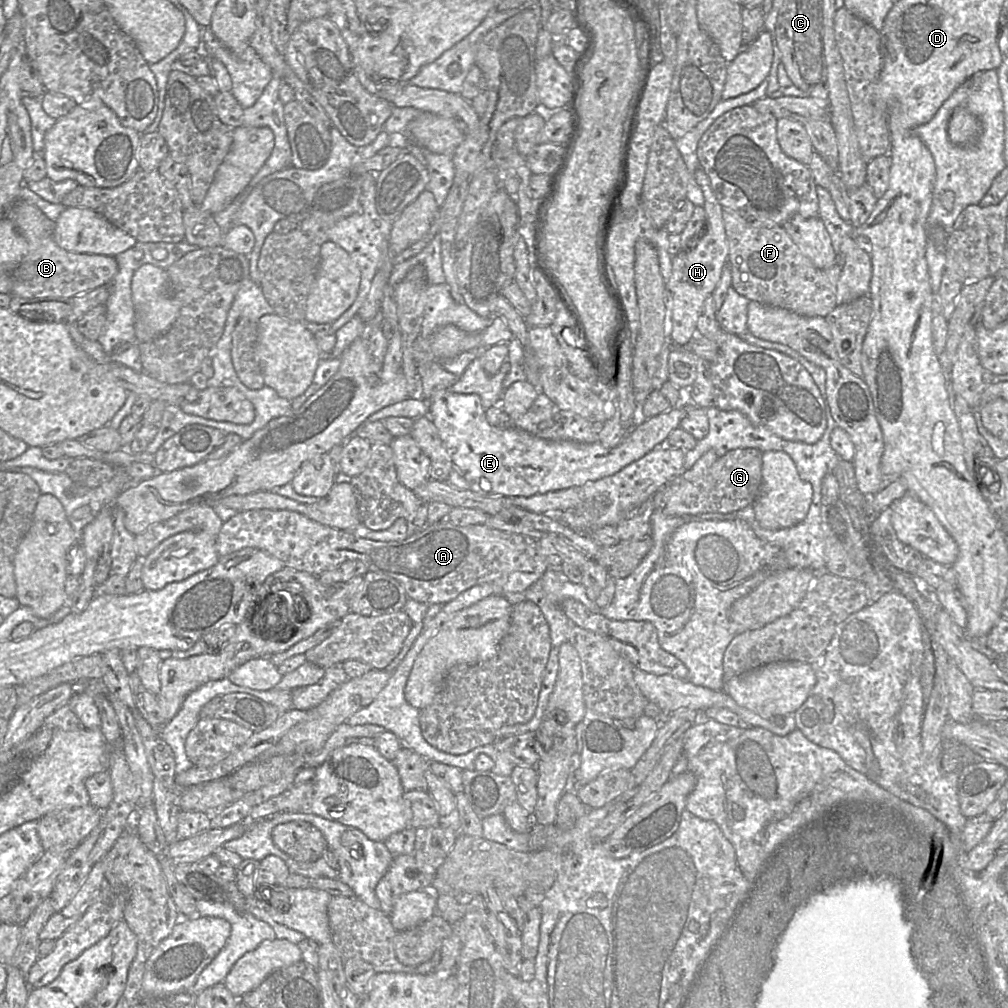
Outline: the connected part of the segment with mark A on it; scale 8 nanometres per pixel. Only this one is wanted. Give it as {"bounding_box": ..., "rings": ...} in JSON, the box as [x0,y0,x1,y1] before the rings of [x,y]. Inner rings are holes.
{"bounding_box":[216,509,562,605],"rings":[[[253,509],[242,511],[223,522],[216,536],[216,551],[225,556],[246,547],[253,547],[276,557],[284,567],[318,576],[346,561],[361,561],[367,572],[393,577],[402,584],[407,598],[428,605],[445,604],[474,586],[491,583],[502,588],[503,593],[523,593],[546,572],[549,567],[562,563],[558,555],[549,554],[528,535],[505,532],[487,525],[458,526],[448,518],[426,526],[417,534],[400,541],[371,540],[356,536],[352,531],[321,525],[307,516],[289,510]]]}

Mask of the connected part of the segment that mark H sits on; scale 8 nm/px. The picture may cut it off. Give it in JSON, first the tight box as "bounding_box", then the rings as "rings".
{"bounding_box":[666,166,728,347],"rings":[[[700,166],[695,171],[695,180],[704,195],[707,232],[695,249],[691,251],[682,249],[672,257],[672,272],[666,283],[666,289],[671,293],[673,300],[671,342],[676,347],[686,346],[698,335],[697,323],[704,301],[713,294],[728,262],[728,242],[722,218],[723,207],[715,197],[708,175]]]}

